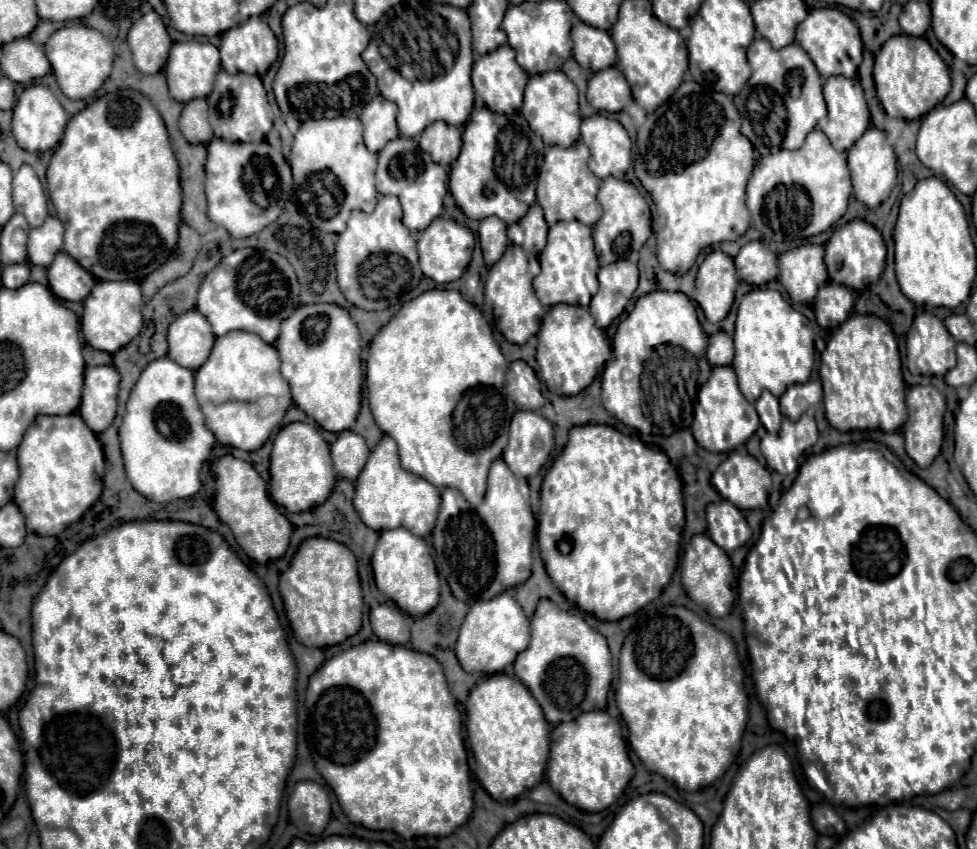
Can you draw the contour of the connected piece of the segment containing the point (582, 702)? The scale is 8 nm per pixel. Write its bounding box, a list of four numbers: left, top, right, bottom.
[514,598,612,724]

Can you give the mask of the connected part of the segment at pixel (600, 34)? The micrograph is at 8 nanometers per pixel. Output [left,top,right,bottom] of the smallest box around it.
[572,22,616,72]

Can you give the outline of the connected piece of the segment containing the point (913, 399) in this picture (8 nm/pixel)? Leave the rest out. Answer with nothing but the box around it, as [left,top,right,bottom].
[902,386,946,468]

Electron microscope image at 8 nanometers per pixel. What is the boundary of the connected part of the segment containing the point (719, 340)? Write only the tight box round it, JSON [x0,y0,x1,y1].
[708,332,734,366]

